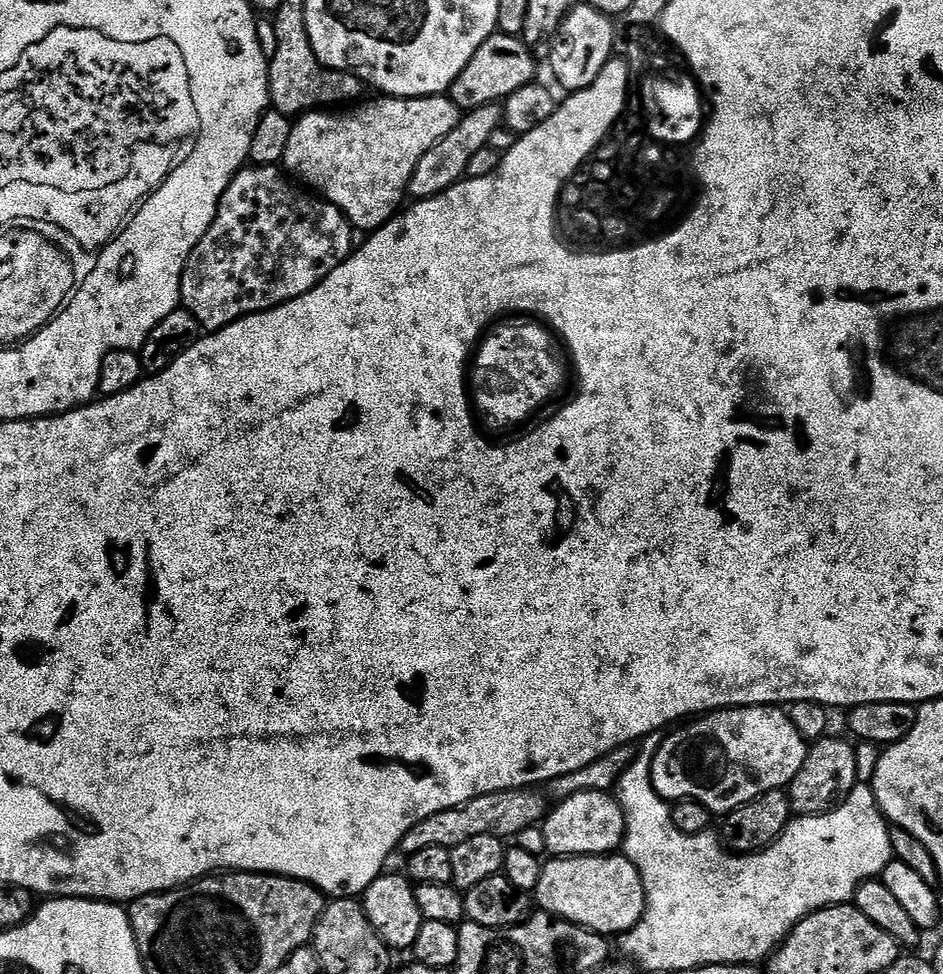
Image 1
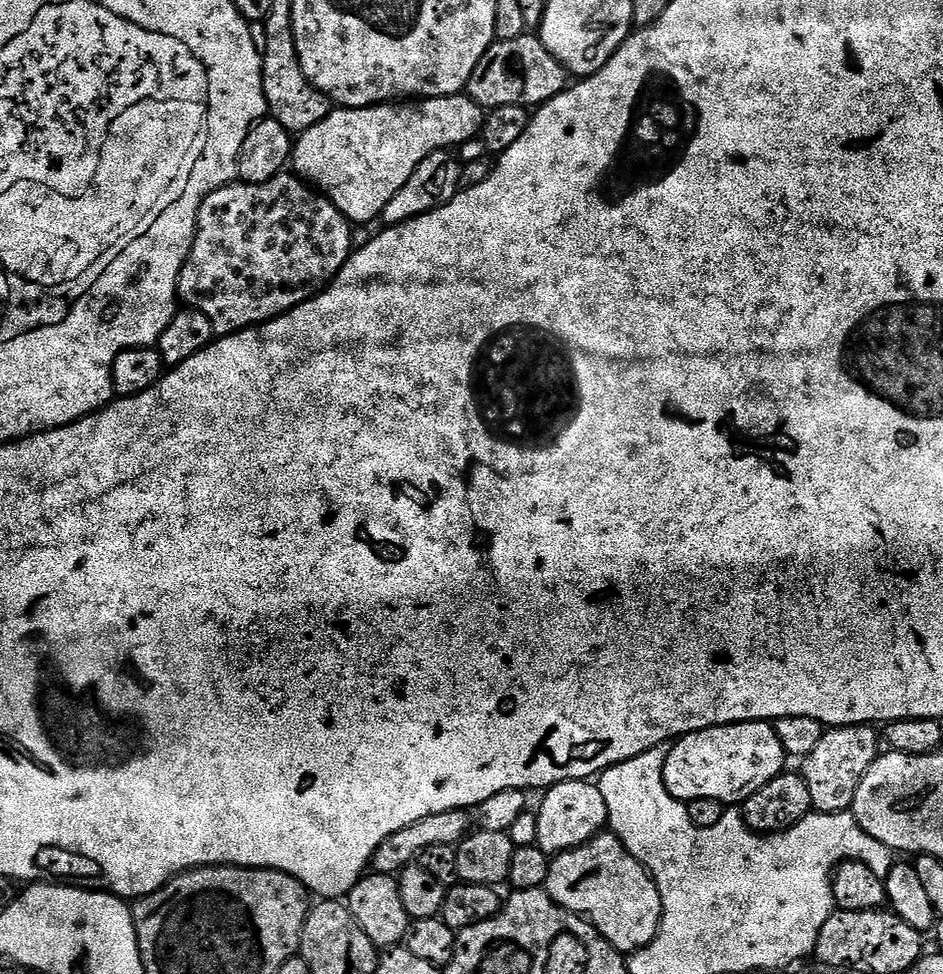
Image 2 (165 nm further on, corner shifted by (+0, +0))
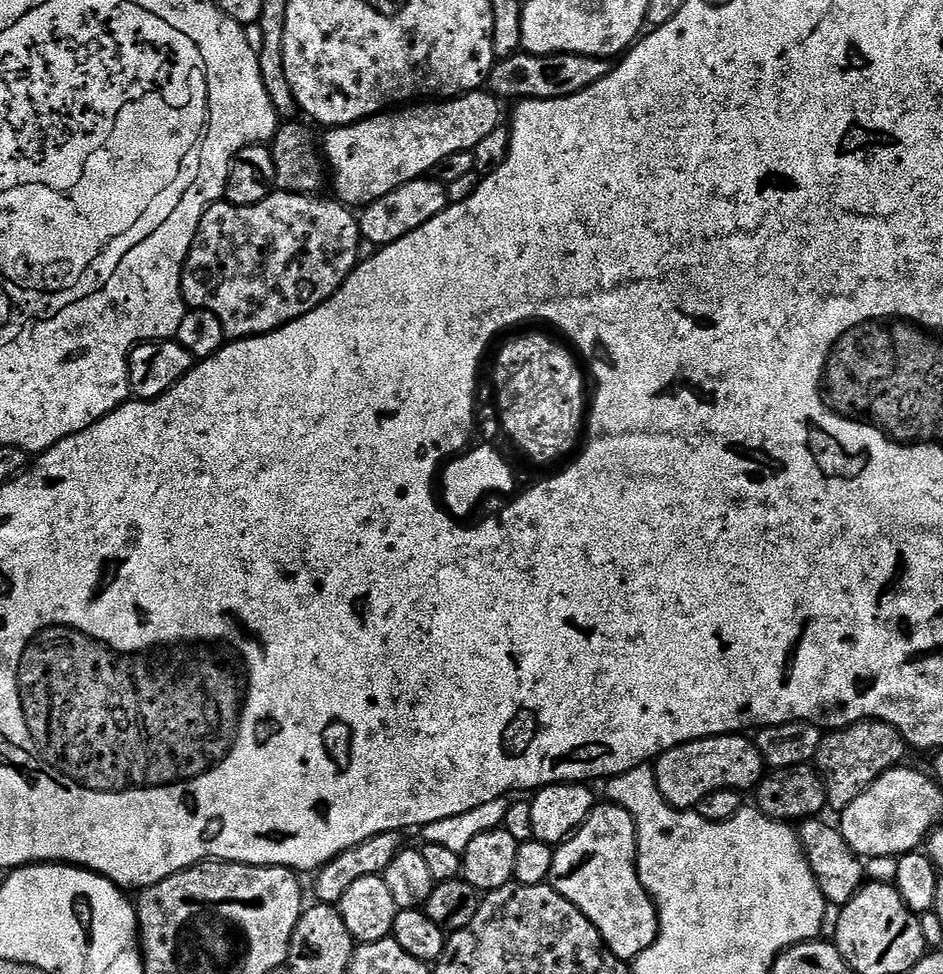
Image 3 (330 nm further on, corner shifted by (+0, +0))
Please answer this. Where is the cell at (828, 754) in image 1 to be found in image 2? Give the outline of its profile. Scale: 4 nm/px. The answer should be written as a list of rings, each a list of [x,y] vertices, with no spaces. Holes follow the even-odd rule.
[[[867,724],[828,728],[824,731],[818,746],[814,746],[814,750],[810,750],[810,754],[802,760],[802,775],[807,788],[810,789],[813,809],[818,812],[849,811],[866,770],[870,770],[881,752],[881,737],[875,727]]]

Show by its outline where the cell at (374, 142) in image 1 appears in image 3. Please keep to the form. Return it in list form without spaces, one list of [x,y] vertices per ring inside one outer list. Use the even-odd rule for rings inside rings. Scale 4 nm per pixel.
[[[477,90],[439,102],[416,102],[411,106],[385,110],[378,116],[359,120],[357,124],[331,129],[328,137],[323,137],[322,151],[330,169],[330,184],[336,187],[335,199],[353,210],[363,210],[378,202],[378,198],[386,198],[386,194],[398,190],[398,186],[427,177],[444,158],[459,152],[471,152],[486,134],[490,134],[490,130],[501,127],[500,107],[501,101],[491,91]]]

